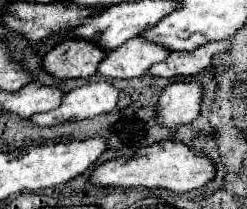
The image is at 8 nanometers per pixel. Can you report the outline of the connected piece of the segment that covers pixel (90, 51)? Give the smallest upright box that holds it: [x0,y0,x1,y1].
[44,39,106,79]

